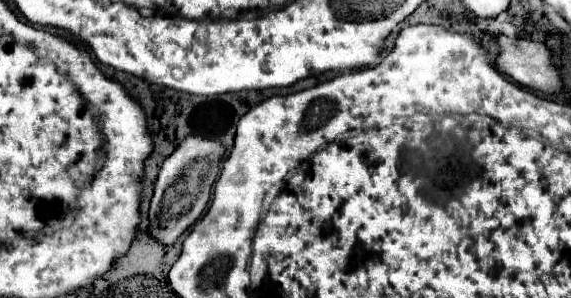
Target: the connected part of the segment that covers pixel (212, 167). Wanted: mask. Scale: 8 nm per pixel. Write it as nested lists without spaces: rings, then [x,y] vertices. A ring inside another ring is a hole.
[[[187,137],[171,157],[165,159],[159,177],[155,181],[151,205],[149,205],[149,235],[165,247],[171,247],[179,235],[189,229],[199,215],[203,213],[211,187],[219,177],[221,161],[223,161],[223,145],[215,139],[201,139],[201,137]],[[207,157],[207,165],[205,165]]]

